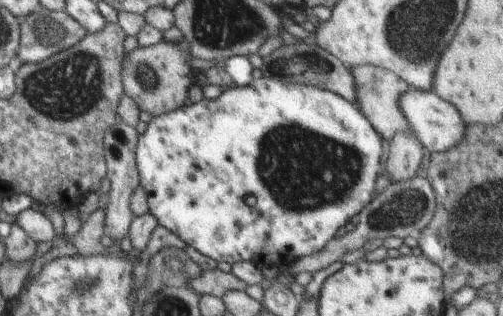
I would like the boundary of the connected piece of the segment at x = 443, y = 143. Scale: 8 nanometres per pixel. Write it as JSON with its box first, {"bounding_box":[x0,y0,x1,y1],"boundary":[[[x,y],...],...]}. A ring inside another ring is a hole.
{"bounding_box":[400,88,466,154],"boundary":[[[408,88],[404,95],[400,95],[400,109],[406,117],[410,128],[419,135],[420,143],[430,153],[447,154],[457,146],[465,142],[466,123],[462,121],[458,109],[451,103],[444,101],[431,91],[420,91],[420,89]]]}

